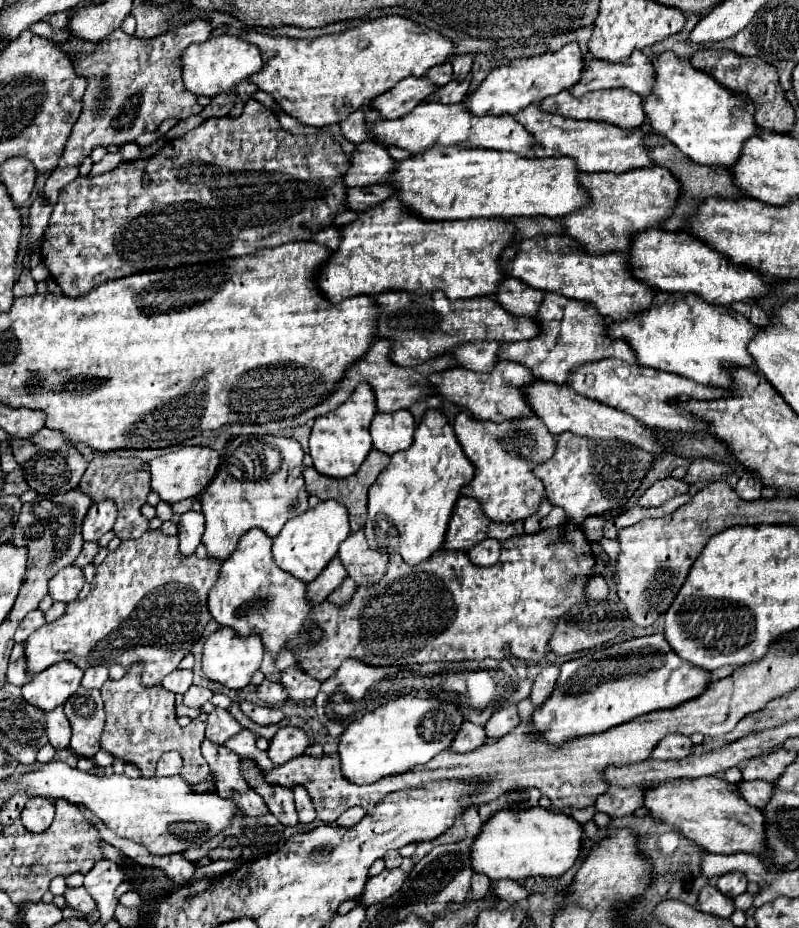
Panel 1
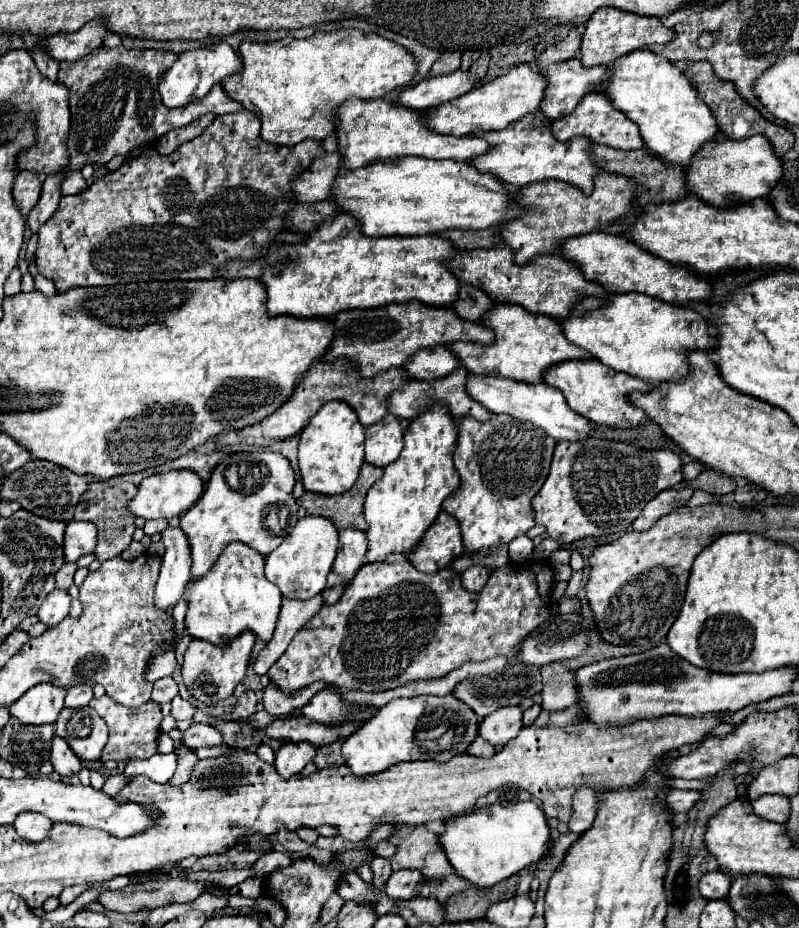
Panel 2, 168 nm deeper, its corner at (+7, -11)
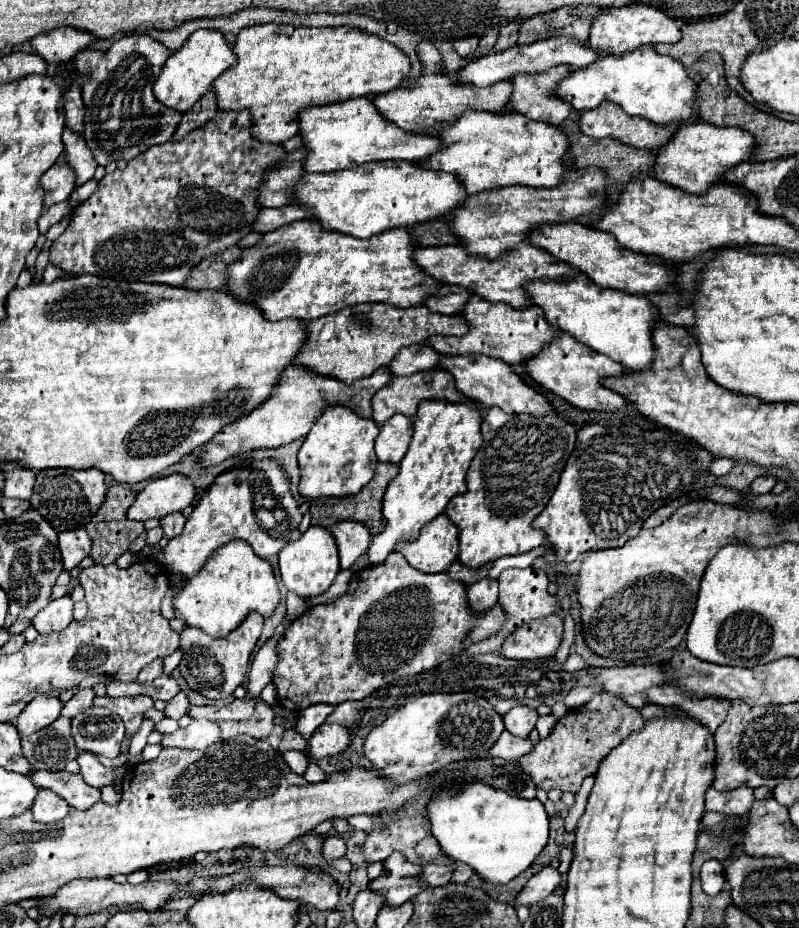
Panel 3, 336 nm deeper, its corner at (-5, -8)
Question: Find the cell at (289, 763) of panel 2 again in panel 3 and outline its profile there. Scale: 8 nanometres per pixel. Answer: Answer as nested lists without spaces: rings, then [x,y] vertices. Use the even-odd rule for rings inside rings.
[[[323,723],[307,741],[307,757],[323,759],[341,753],[351,743],[349,731],[343,725],[327,725]]]

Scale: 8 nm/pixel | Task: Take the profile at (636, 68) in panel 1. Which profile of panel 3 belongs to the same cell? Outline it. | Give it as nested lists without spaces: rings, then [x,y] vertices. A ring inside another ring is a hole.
[[[551,67],[543,73],[521,73],[511,77],[513,95],[511,109],[523,113],[533,121],[543,121],[551,125],[563,125],[565,117],[571,115],[571,103],[563,101],[555,89],[561,79],[565,79],[573,69],[571,67]]]

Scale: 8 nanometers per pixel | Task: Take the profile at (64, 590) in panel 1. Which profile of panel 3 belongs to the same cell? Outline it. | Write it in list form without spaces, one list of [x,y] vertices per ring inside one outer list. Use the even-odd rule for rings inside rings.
[[[69,595],[53,599],[45,609],[41,609],[33,617],[33,627],[41,633],[53,633],[53,631],[63,631],[69,623],[73,621],[73,601]]]

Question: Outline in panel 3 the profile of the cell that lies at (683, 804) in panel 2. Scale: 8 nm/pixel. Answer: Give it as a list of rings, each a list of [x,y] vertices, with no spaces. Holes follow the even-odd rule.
[[[739,787],[731,791],[717,791],[707,789],[705,793],[705,811],[719,811],[727,815],[747,815],[753,803],[753,789],[751,787]]]

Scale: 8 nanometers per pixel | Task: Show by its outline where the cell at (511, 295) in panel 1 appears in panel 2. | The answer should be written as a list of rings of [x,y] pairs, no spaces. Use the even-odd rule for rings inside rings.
[[[461,284],[457,300],[451,304],[451,308],[455,308],[455,312],[463,318],[463,320],[479,320],[481,316],[493,306],[491,298],[485,296],[483,290],[475,290],[469,284]]]

